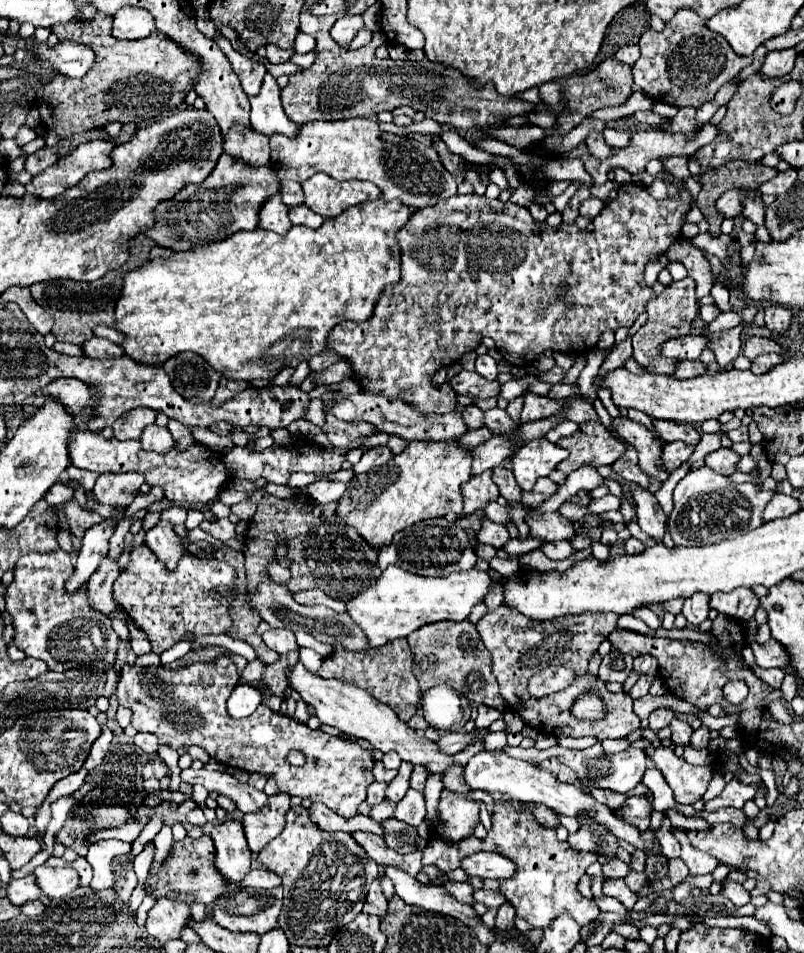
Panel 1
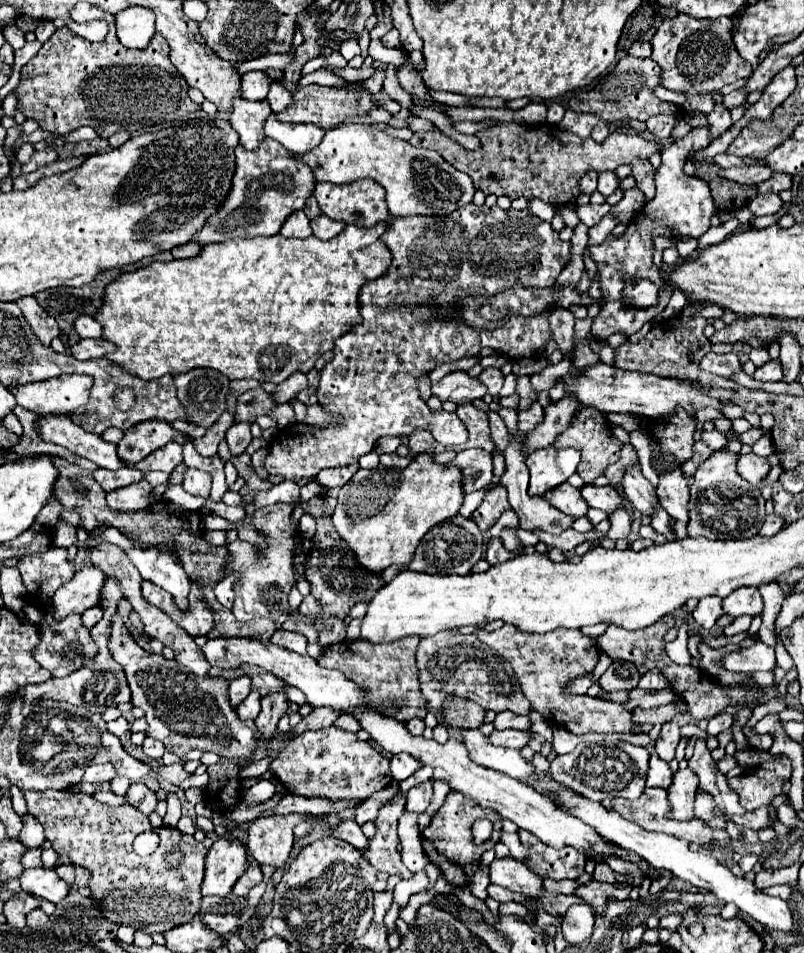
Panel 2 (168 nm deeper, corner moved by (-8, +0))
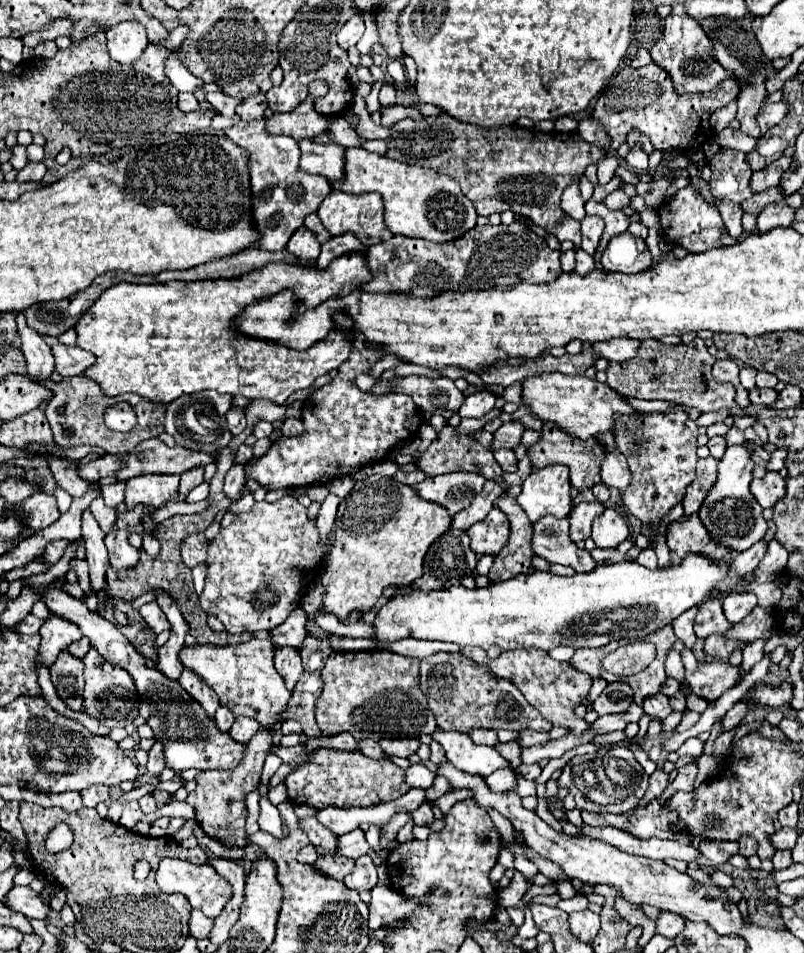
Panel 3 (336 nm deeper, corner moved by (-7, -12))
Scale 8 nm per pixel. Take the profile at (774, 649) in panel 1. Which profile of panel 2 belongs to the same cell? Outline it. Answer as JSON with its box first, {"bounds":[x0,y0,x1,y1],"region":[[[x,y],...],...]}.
{"bounds":[719,642,775,672],"region":[[[755,642],[749,648],[741,648],[737,652],[729,652],[719,660],[719,666],[729,672],[757,672],[757,670],[773,670],[775,668],[775,650],[763,642]]]}

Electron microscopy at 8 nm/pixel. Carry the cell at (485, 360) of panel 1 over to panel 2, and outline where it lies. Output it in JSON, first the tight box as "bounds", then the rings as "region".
{"bounds":[479,368,503,396],"region":[[[487,368],[487,370],[483,370],[483,372],[479,374],[479,380],[487,386],[487,392],[489,392],[491,396],[497,396],[499,390],[501,390],[501,386],[503,386],[503,374],[501,374],[501,370],[497,370],[497,368]]]}

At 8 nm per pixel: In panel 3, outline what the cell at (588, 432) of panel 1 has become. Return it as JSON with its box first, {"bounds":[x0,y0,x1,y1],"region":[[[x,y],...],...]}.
{"bounds":[528,424,604,490],"region":[[[544,424],[542,426],[542,438],[530,448],[528,454],[530,454],[534,468],[546,468],[550,464],[568,466],[570,468],[570,482],[578,490],[586,490],[586,488],[592,488],[592,486],[602,482],[600,480],[600,464],[604,460],[604,448],[598,444],[596,438],[578,440],[556,424]]]}

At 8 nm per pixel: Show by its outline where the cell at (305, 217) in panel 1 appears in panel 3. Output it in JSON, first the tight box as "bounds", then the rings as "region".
{"bounds":[316,232,364,268],"region":[[[350,232],[342,234],[342,236],[332,236],[330,240],[326,240],[326,242],[322,244],[322,252],[320,252],[316,264],[318,264],[320,268],[326,268],[334,258],[338,258],[338,256],[342,256],[342,254],[362,252],[362,250],[364,250],[364,246],[362,246],[362,244],[358,242],[358,238],[356,238],[354,234],[350,234]]]}

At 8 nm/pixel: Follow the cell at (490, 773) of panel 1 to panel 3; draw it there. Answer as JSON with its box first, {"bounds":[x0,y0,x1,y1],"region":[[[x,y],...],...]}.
{"bounds":[432,730,510,778],"region":[[[436,730],[432,738],[442,744],[446,750],[446,758],[458,766],[460,770],[466,770],[470,774],[478,774],[482,778],[488,778],[492,772],[510,768],[510,762],[500,756],[492,746],[478,746],[470,740],[468,734],[462,732],[444,732]]]}

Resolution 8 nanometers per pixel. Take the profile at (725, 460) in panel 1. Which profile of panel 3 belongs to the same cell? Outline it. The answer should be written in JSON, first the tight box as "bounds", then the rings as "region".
{"bounds":[750,472,786,508],"region":[[[766,472],[764,478],[752,480],[750,492],[762,508],[770,508],[774,506],[774,502],[778,502],[778,498],[782,498],[782,494],[786,492],[786,484],[778,472]]]}

